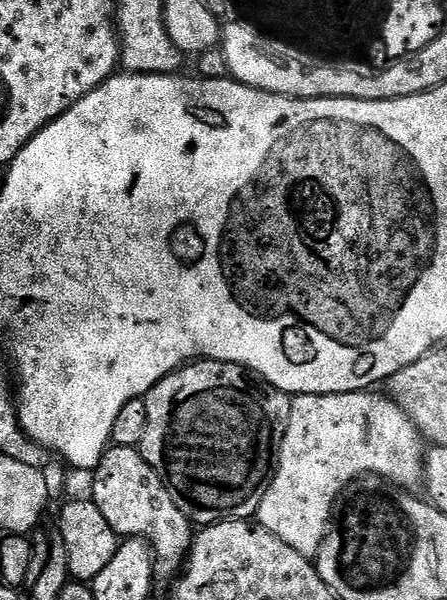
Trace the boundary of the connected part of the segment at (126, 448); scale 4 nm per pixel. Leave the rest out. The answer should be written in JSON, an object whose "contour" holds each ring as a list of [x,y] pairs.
{"contour":[[[136,398],[120,410],[119,416],[115,419],[115,428],[111,439],[112,445],[106,449],[97,469],[92,471],[93,494],[91,494],[91,500],[99,508],[99,512],[103,512],[103,520],[107,520],[107,524],[111,524],[111,528],[122,539],[145,539],[149,547],[153,549],[154,575],[158,579],[169,578],[168,580],[173,580],[182,573],[187,561],[189,547],[193,544],[195,526],[189,521],[186,514],[179,512],[171,492],[165,486],[165,481],[158,476],[155,468],[151,468],[151,464],[147,464],[147,460],[141,455],[140,449],[137,449],[140,447],[145,433],[147,433],[147,404],[144,398]]]}

